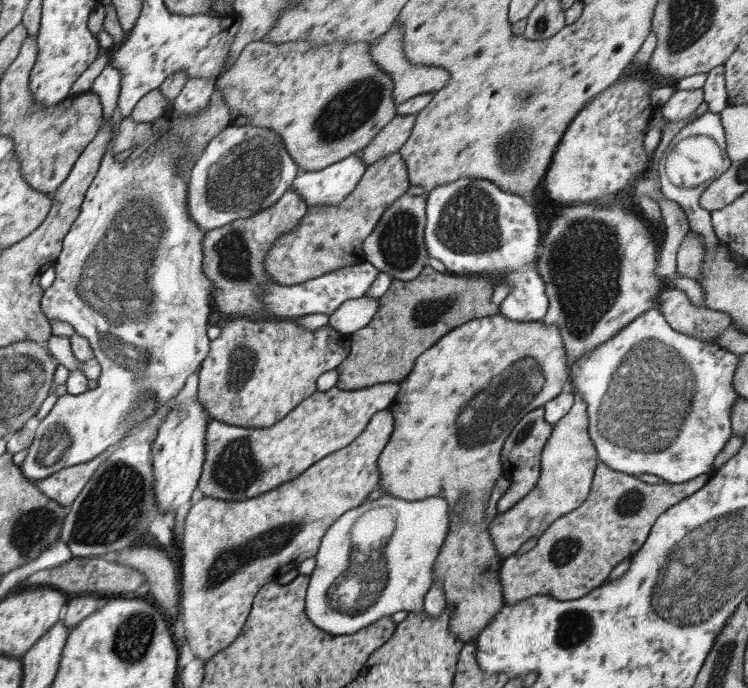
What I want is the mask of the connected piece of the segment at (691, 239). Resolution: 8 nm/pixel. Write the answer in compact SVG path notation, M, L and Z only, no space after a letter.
M687 233L678 247L677 269L679 276L694 278L698 282L702 278L702 262L704 262L705 240L696 233Z

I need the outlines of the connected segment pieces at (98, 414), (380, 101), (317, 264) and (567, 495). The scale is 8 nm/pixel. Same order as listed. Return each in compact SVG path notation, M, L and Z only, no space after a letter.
M115 108L113 118L116 120L114 138L110 140L110 146L108 146L106 155L103 156L100 162L101 166L98 173L96 173L94 181L86 192L77 220L64 237L60 256L56 259L53 266L56 270L54 283L50 286L49 290L43 292L40 302L42 312L48 317L48 322L68 322L68 324L75 328L76 333L81 334L82 337L88 340L92 351L94 351L94 357L101 366L101 374L95 389L88 389L80 394L66 393L59 396L52 410L40 421L40 425L35 429L35 437L32 439L32 444L28 447L28 455L26 455L24 461L19 466L22 474L33 482L42 480L42 478L48 478L51 474L57 473L66 467L90 462L98 454L102 454L106 448L110 448L114 444L119 445L132 433L132 429L142 425L144 420L148 416L152 416L160 405L165 405L168 401L174 400L175 396L183 388L188 376L196 372L196 370L200 370L202 361L206 360L208 353L210 353L211 340L208 339L206 329L209 327L208 318L210 318L210 312L212 312L212 295L215 292L215 287L206 277L202 268L204 258L204 255L202 255L202 240L204 240L206 232L199 229L189 214L188 201L186 201L186 196L188 196L189 192L189 176L188 173L184 173L185 170L181 170L181 173L179 168L177 168L181 166L181 164L177 164L177 161L185 156L186 145L184 145L182 137L170 135L162 143L156 154L155 150L147 150L147 152L145 151L143 154L140 154L140 157L136 158L136 160L116 162L114 160L115 155L112 153L112 142L116 140L118 128L125 117L120 114L118 108Z
M265 40L256 41L242 49L242 53L230 65L230 69L222 74L222 77L216 79L215 86L220 88L220 92L222 92L222 96L224 96L224 100L228 105L228 110L230 110L229 124L232 124L232 126L256 125L272 129L272 131L278 133L278 136L282 137L283 146L288 150L293 162L305 171L323 170L336 162L341 162L350 155L360 153L365 146L369 145L378 131L382 130L397 115L397 106L394 103L394 95L392 95L394 81L392 81L390 74L374 63L372 55L370 55L370 44L367 42L350 44L346 44L346 42L328 42L326 46L316 48L308 41L286 42L284 44L272 44Z
M399 153L390 154L380 161L374 162L374 165L367 168L358 185L350 192L350 195L342 199L340 203L307 207L307 212L303 215L301 222L298 222L298 225L292 231L278 237L278 241L274 241L274 245L270 247L270 251L264 257L264 268L266 268L268 276L270 276L269 280L279 286L295 286L334 272L338 268L356 266L366 262L367 258L363 251L365 238L373 232L390 203L405 194L409 186L407 167Z
M569 380L567 390L574 394L574 404L550 433L541 454L541 469L534 488L510 510L498 513L488 524L494 549L502 558L514 555L528 539L539 538L550 524L572 512L588 497L598 464L597 450L589 435L588 404Z

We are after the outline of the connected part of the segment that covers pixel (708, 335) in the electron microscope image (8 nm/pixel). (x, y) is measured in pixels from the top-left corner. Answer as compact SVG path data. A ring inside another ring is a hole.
M676 288L662 289L656 308L675 331L716 342L716 337L732 326L731 316L720 310L693 305L686 295Z

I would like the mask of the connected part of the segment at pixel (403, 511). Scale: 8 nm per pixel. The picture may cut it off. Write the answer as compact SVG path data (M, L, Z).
M385 494L384 498L374 500L372 506L380 508L370 509L367 500L338 518L324 533L315 554L316 566L309 576L304 611L314 626L328 634L355 634L386 615L392 616L401 610L418 614L424 610L426 592L434 577L434 561L440 553L440 547L444 545L450 527L447 500L428 497L419 501L407 501Z

